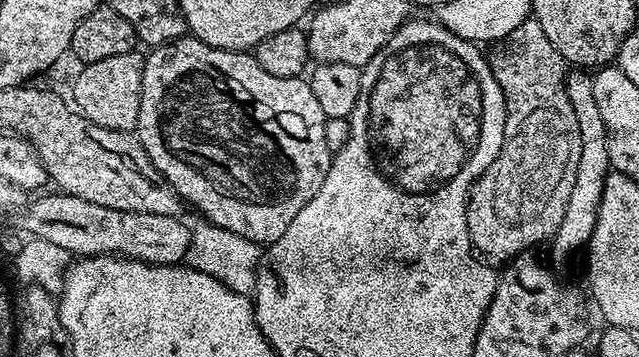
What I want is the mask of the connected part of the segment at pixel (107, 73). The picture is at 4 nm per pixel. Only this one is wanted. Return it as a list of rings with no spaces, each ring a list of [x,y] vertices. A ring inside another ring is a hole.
[[[137,49],[132,52],[124,52],[124,56],[108,56],[108,60],[96,60],[87,62],[81,67],[82,71],[74,78],[73,105],[79,114],[82,114],[92,124],[100,124],[109,130],[133,131],[138,124],[140,116],[140,88],[144,76],[145,57]]]

